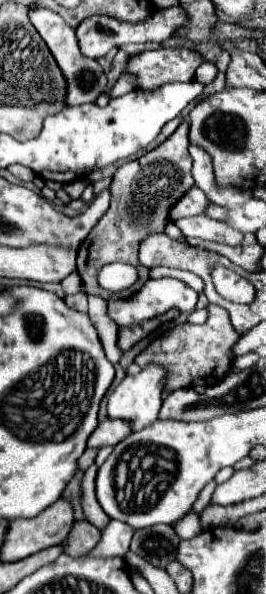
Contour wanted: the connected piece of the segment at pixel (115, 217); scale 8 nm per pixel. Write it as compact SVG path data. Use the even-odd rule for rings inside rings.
M185 121L159 147L133 161L123 163L115 171L111 181L111 207L77 249L77 273L81 277L87 295L99 295L105 301L129 299L129 295L135 295L135 291L139 291L139 287L143 287L143 283L149 279L149 269L139 263L139 243L143 243L147 235L163 233L165 225L171 223L169 217L171 207L193 187L187 135L189 135L189 123ZM113 261L125 261L137 267L139 281L135 283L135 287L118 293L109 293L101 289L97 281L97 271Z

